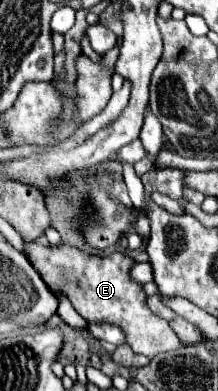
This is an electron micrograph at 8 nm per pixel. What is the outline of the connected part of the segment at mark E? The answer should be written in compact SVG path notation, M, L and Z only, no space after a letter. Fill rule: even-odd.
M26 242L26 250L28 250L32 266L40 272L42 280L48 284L50 290L64 292L68 296L68 300L72 302L74 310L86 322L104 320L104 322L112 322L112 324L120 326L128 344L138 354L144 354L152 360L160 352L174 352L174 350L186 346L176 336L176 332L170 328L168 322L164 322L162 318L158 318L156 314L152 314L148 310L146 294L144 294L142 286L132 282L132 278L128 278L128 270L134 262L130 256L114 252L110 256L98 258L98 256L86 254L86 252L66 246L66 244L62 244L58 248L50 248L50 246L46 248L46 246L38 246L34 242L32 244Z

